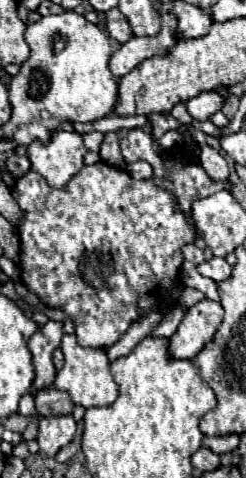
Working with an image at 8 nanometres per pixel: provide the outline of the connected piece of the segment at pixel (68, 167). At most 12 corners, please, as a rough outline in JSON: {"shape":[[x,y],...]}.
{"shape":[[57,131],[27,147],[31,171],[65,187],[83,167],[79,133]]}

